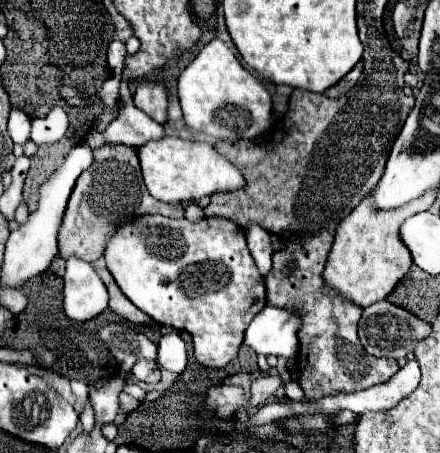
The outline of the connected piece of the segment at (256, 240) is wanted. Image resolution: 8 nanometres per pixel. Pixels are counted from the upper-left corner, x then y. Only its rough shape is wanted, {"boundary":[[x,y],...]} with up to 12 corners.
{"boundary":[[245,227],[249,251],[265,277],[271,271],[271,233]]}

